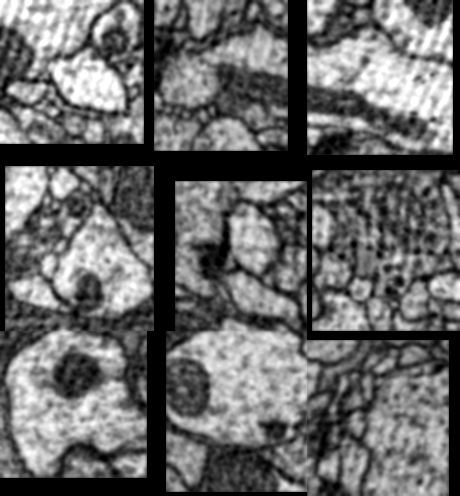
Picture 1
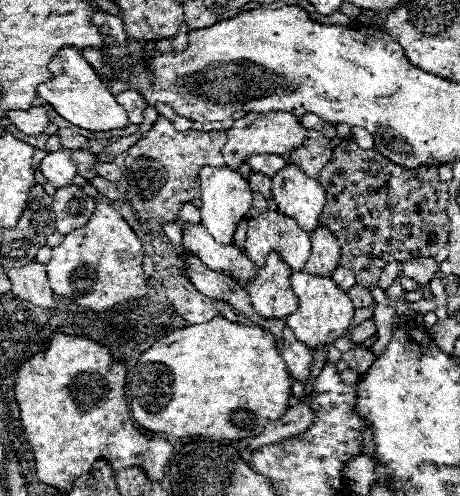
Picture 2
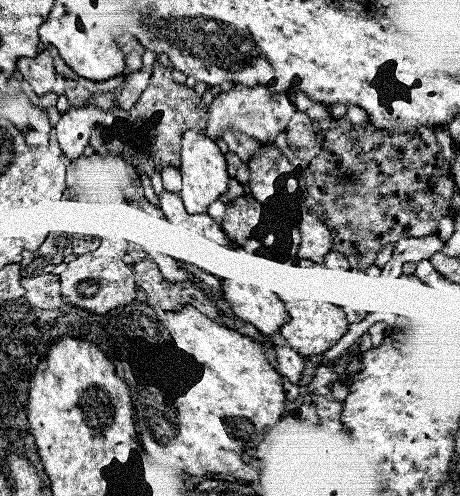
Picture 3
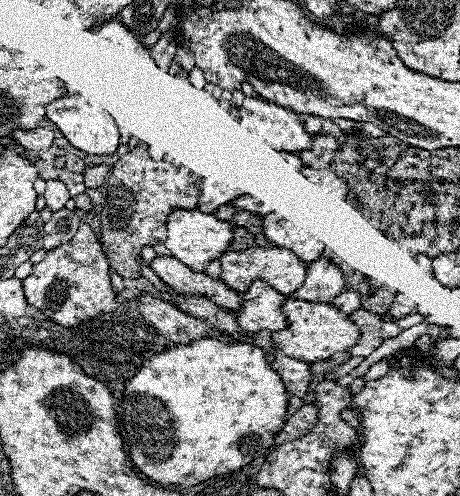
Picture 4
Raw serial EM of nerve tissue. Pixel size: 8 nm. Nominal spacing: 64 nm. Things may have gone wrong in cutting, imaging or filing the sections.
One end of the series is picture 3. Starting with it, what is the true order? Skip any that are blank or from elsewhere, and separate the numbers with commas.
3, 2, 4, 1

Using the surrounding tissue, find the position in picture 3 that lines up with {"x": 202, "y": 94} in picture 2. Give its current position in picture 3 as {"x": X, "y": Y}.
{"x": 199, "y": 48}

